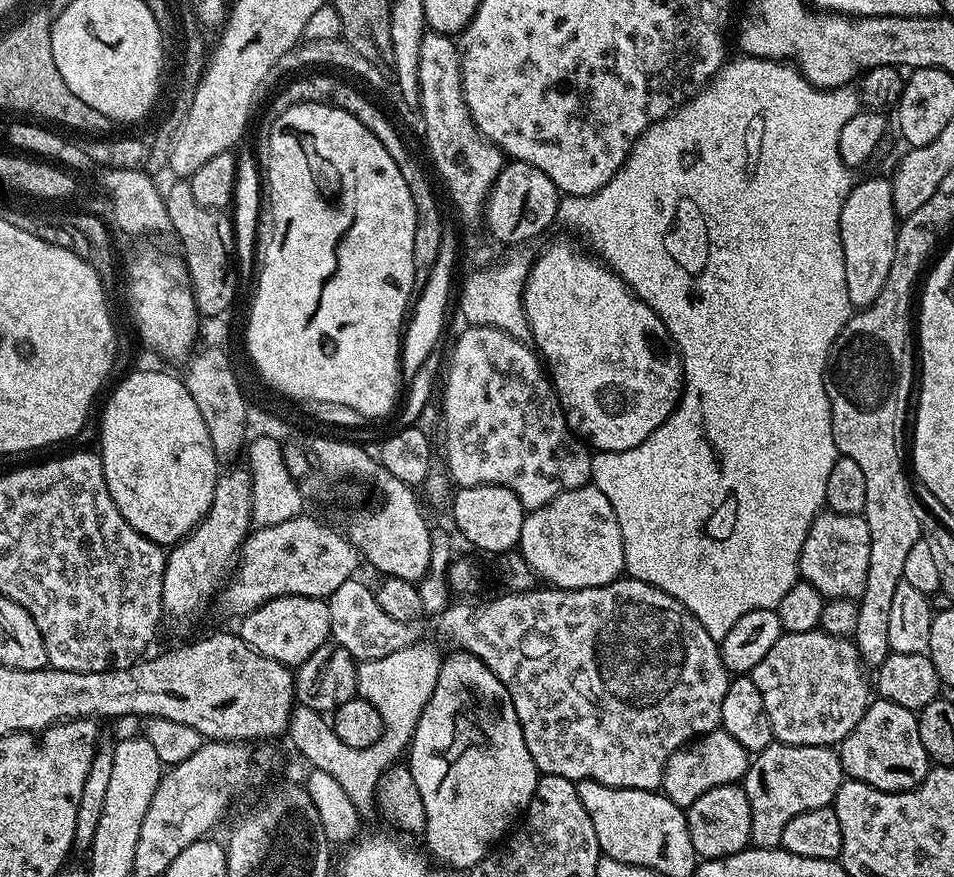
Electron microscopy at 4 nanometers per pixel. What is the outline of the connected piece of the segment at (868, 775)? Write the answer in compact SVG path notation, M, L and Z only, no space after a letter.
M876 698L869 703L868 709L844 740L838 745L840 766L844 769L845 777L860 780L872 788L883 792L910 792L918 789L930 771L930 759L923 749L918 734L917 713L910 708L903 708L894 702L883 698Z

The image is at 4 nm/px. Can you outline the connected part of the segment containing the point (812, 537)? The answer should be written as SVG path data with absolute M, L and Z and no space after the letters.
M821 510L812 518L808 526L805 541L802 542L799 559L799 575L803 583L809 584L814 590L828 600L844 599L859 601L866 586L866 574L870 566L870 530L863 515L855 512L837 512Z

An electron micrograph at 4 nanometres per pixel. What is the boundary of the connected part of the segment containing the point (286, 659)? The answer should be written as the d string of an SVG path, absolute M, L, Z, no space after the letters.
M279 596L249 612L239 624L239 636L255 652L289 666L305 664L329 643L332 634L327 599L318 596Z

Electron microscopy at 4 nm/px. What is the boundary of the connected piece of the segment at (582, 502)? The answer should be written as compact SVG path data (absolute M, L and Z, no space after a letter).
M591 482L566 488L540 508L531 509L522 522L518 552L525 565L537 577L545 576L548 579L546 581L561 589L601 588L603 584L612 583L625 571L622 533L618 520L606 496Z

